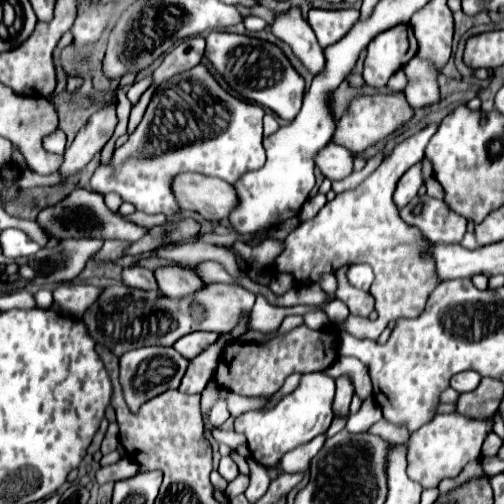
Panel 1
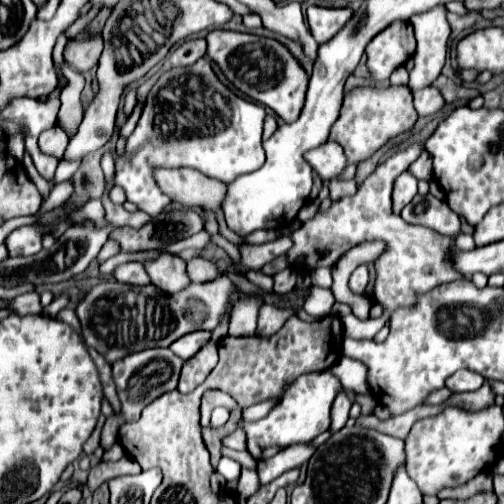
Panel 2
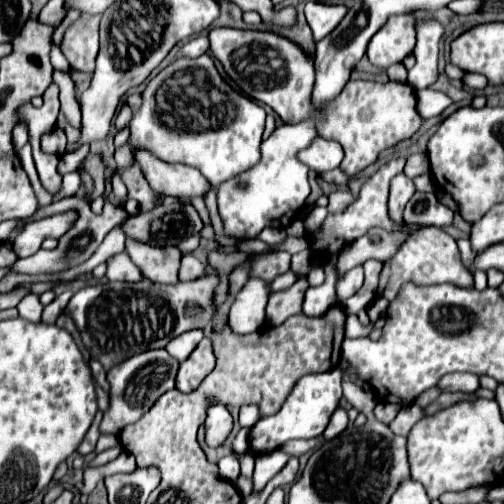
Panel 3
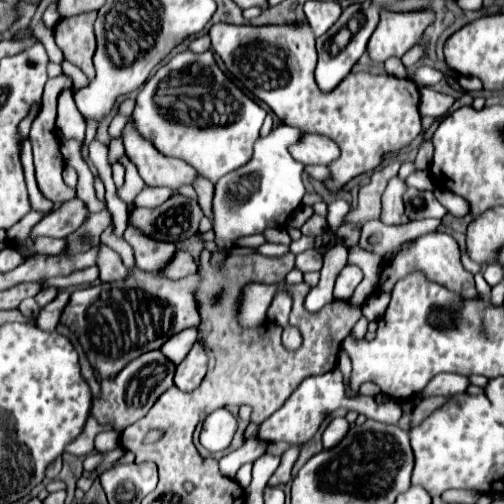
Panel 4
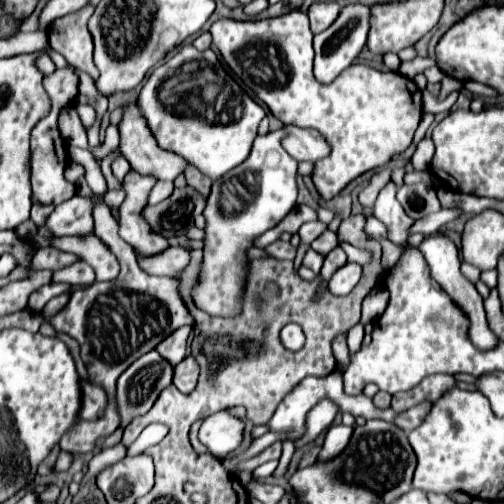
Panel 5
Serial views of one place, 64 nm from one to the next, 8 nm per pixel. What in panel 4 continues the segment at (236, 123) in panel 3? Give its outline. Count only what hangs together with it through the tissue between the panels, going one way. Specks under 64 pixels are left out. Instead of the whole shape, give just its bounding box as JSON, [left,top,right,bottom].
[132,50,266,182]

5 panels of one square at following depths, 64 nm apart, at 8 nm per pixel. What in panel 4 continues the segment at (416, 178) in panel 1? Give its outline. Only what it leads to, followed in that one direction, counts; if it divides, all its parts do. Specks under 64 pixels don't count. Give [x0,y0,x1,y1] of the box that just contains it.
[380,178,410,224]

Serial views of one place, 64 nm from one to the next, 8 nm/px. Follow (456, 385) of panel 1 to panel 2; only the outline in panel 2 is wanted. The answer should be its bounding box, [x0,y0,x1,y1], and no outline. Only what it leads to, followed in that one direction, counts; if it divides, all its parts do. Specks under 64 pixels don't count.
[446,370,484,392]

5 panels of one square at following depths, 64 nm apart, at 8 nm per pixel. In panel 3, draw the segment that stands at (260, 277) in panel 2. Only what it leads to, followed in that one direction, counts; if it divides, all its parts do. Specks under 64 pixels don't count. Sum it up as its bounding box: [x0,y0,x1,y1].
[266,278,308,326]

